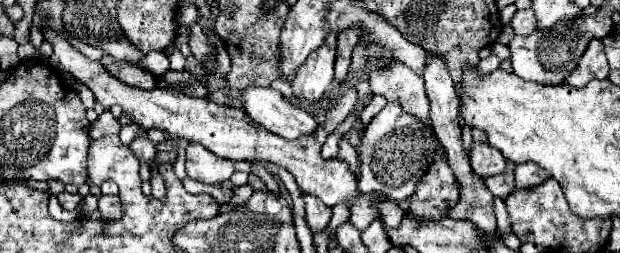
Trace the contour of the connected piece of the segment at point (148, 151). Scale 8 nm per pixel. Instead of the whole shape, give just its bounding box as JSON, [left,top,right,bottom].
[130,130,156,164]

